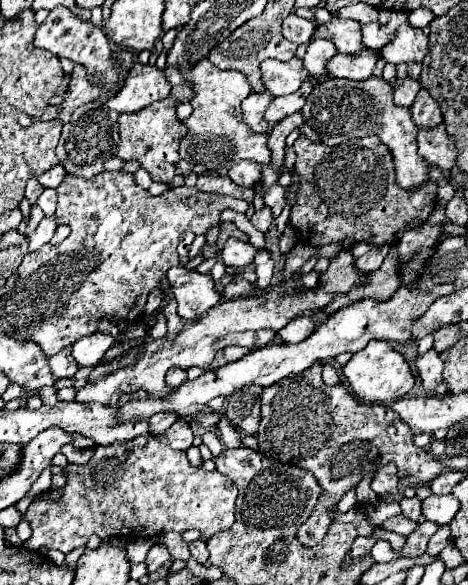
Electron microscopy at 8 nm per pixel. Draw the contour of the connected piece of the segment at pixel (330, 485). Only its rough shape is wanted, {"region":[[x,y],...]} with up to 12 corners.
{"region":[[321,363],[263,389],[265,457],[323,491],[297,529],[323,541],[341,497],[395,463],[399,483],[445,469],[389,405]]}

